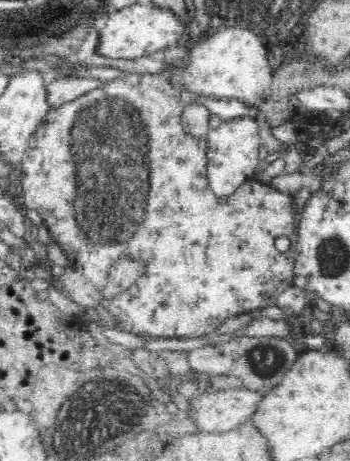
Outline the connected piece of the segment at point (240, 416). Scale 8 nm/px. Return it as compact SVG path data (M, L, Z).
M232 385L216 392L202 390L191 399L195 405L193 419L199 427L211 431L231 431L249 421L257 401L263 401L264 395L255 395L255 392L252 393L244 386Z

